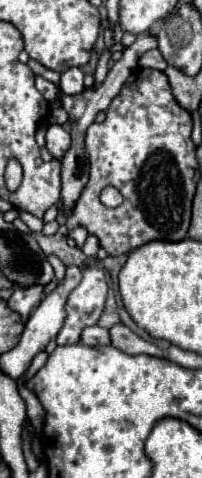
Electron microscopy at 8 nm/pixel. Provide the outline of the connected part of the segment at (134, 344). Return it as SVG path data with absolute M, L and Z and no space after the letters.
M117 323L109 329L111 335L111 343L113 347L129 353L129 355L155 355L155 357L163 357L161 349L149 341L143 341L139 335L135 335L129 327L125 327L123 323Z

